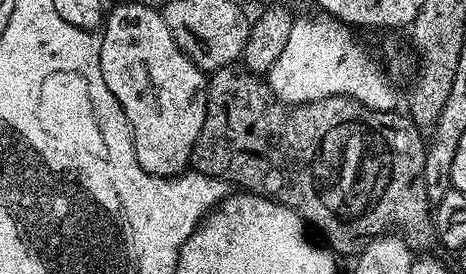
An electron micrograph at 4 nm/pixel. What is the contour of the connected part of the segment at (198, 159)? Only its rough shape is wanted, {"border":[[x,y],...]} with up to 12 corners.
{"border":[[208,76],[189,167],[335,253],[435,247],[427,141],[360,103]]}

